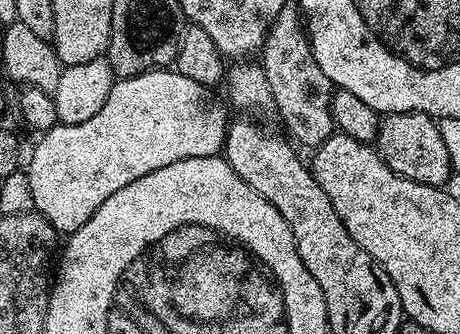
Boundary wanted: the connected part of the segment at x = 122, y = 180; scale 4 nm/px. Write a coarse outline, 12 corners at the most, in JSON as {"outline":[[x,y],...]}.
{"outline":[[170,67],[115,80],[37,138],[35,210],[69,235],[104,199],[219,156],[227,106]]}

